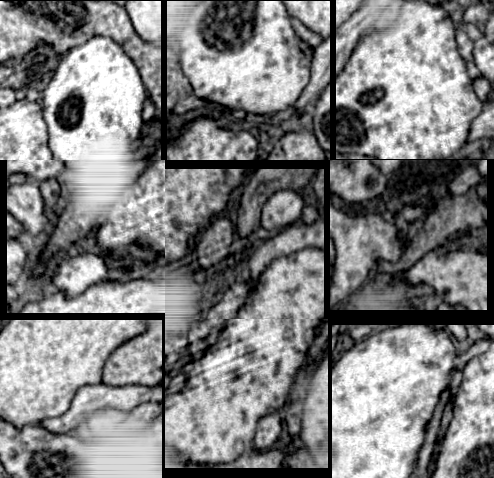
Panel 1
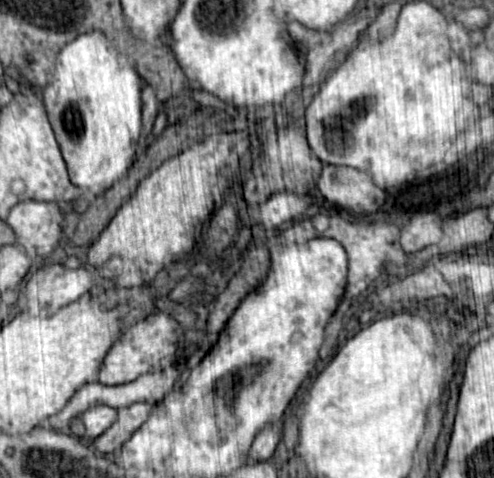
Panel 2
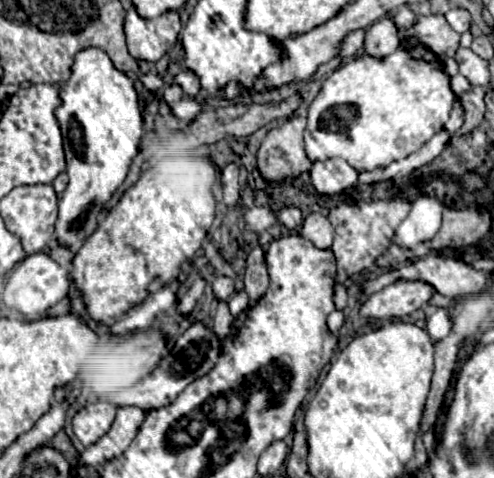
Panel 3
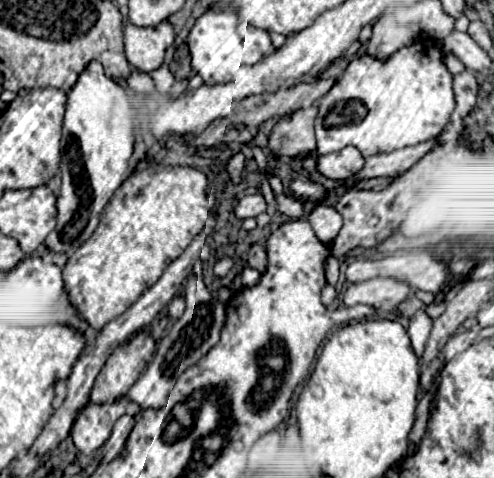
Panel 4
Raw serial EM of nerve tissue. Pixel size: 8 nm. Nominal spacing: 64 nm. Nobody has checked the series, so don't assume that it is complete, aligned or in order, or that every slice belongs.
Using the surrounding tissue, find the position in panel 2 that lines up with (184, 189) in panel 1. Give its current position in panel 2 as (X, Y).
(186, 180)

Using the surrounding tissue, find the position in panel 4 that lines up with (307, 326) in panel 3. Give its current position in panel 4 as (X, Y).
(301, 303)

